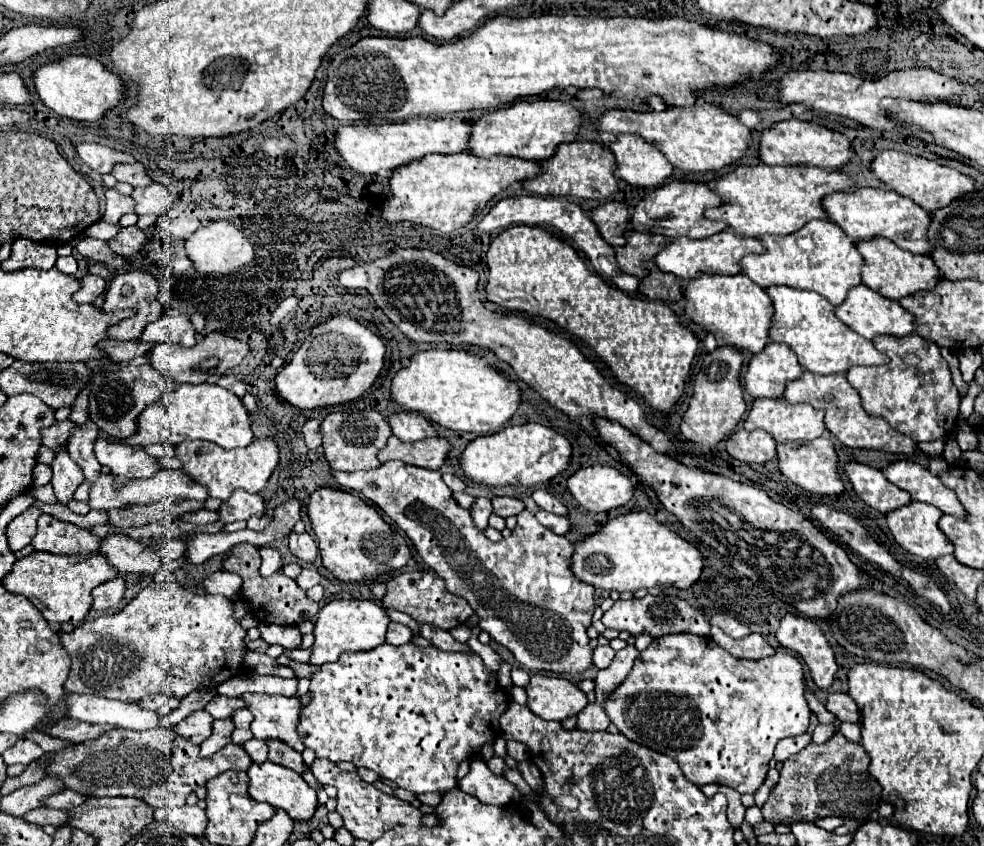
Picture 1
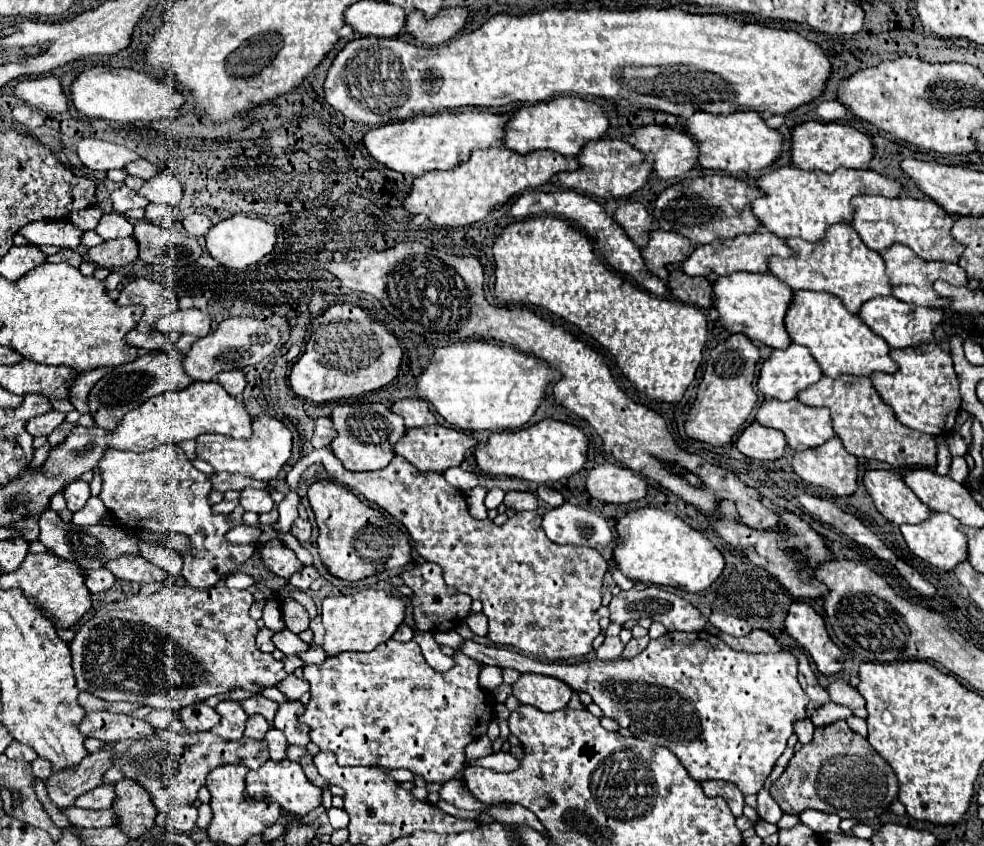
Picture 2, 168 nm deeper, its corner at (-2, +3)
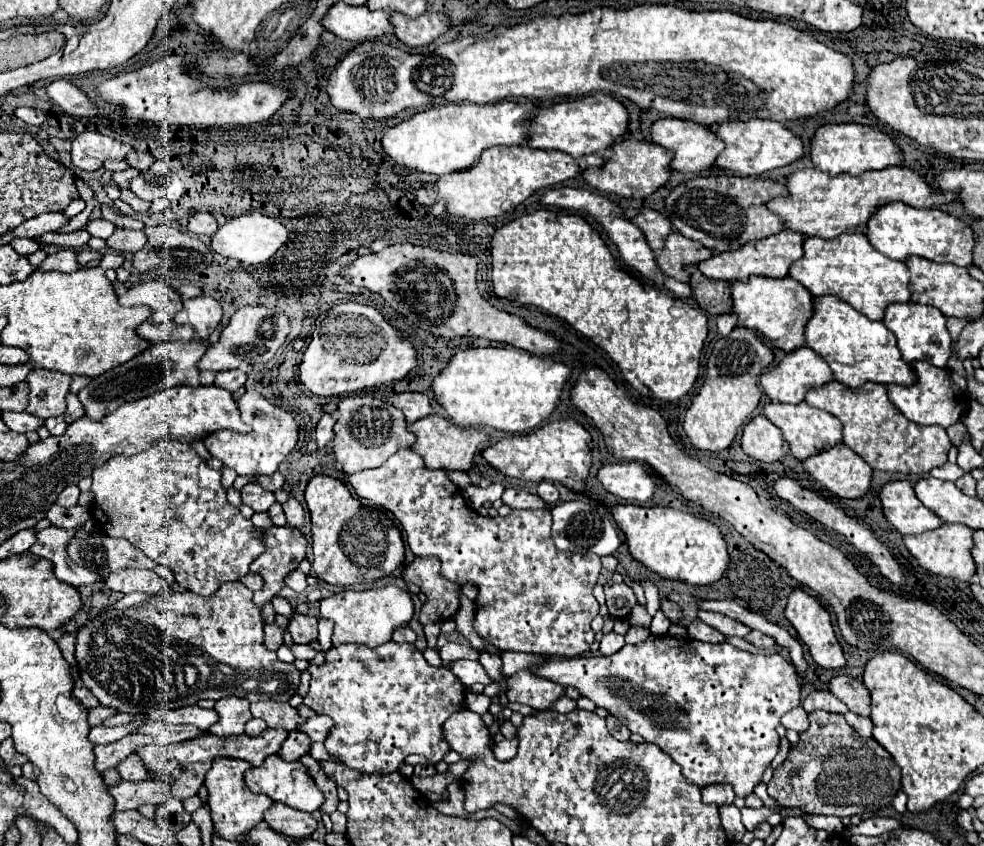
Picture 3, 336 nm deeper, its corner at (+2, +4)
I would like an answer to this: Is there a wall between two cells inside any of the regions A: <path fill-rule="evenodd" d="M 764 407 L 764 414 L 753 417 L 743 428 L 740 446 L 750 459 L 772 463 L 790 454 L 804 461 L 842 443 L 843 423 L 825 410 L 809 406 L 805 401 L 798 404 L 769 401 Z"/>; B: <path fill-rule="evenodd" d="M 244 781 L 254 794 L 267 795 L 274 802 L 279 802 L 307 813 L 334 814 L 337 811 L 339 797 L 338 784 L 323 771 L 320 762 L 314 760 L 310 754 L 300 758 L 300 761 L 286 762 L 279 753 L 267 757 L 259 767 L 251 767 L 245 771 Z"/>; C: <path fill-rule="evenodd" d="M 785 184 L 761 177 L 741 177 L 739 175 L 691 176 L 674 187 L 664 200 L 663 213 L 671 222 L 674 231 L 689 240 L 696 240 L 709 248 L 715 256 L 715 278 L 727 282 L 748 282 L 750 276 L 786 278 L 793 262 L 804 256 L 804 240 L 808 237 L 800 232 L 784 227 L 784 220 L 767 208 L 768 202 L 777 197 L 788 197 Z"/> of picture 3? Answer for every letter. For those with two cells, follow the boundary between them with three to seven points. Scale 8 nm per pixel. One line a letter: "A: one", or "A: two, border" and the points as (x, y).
A: two, border (763, 415), (778, 429), (788, 446), (789, 453)
B: two, border (300, 760), (323, 795), (320, 810)
C: two, border (784, 228), (772, 235), (744, 243), (731, 251), (723, 251), (717, 254)

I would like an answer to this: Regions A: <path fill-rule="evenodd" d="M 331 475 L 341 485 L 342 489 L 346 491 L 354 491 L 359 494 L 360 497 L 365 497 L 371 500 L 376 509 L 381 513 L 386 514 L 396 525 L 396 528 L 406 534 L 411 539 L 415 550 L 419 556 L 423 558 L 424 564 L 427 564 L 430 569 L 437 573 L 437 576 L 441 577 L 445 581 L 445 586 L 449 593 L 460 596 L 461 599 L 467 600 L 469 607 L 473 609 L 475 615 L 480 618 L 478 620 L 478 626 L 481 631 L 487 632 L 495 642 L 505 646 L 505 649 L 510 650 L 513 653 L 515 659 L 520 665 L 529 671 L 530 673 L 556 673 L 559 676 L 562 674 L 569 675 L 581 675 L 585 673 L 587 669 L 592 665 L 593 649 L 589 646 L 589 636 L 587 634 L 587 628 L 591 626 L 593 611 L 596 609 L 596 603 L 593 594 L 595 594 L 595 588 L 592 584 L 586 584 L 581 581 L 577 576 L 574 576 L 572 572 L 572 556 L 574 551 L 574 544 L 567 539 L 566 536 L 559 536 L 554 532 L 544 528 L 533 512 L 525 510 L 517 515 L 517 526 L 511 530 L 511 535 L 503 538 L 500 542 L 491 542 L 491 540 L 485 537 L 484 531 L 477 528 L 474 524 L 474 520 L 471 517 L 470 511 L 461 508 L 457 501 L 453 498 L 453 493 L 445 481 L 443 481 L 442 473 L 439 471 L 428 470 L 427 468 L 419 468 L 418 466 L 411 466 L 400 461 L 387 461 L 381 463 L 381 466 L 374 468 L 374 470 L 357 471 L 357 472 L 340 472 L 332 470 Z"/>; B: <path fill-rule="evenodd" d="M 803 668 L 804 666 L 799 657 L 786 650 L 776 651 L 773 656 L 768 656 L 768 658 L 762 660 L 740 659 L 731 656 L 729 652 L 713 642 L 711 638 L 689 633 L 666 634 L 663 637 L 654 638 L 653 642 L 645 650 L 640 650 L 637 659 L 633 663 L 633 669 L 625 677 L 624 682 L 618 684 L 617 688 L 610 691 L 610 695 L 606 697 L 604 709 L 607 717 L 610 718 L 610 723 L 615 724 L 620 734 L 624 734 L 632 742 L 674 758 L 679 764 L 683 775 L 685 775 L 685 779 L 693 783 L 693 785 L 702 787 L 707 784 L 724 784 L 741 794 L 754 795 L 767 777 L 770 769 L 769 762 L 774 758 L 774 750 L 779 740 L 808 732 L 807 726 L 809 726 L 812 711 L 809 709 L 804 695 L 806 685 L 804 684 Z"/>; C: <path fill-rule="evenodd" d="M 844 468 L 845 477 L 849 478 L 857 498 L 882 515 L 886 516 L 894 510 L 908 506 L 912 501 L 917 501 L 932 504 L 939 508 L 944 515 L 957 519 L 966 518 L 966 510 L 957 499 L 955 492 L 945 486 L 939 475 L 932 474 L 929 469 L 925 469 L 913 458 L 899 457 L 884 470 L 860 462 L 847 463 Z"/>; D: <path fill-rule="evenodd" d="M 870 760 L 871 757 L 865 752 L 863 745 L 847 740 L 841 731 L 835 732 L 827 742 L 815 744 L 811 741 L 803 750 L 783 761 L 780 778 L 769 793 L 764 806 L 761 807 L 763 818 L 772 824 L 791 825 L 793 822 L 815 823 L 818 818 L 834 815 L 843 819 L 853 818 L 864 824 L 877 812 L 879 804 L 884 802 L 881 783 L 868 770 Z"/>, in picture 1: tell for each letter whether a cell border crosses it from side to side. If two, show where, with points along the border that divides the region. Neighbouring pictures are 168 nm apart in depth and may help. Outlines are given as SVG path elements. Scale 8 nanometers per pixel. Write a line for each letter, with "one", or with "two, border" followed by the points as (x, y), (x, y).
A: one
B: one
C: two, border (882, 470), (884, 476), (891, 483), (903, 489), (912, 500)
D: one

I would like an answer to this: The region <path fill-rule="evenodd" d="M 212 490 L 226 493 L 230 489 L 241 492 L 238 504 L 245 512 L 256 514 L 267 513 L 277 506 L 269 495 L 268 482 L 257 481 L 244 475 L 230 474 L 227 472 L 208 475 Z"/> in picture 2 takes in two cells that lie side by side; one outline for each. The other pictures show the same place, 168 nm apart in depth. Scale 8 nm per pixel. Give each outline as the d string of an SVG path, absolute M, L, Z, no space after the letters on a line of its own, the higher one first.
M222 472L208 475L208 479L212 484L212 490L221 493L226 493L226 491L230 491L230 489L236 489L236 491L241 492L241 490L246 487L268 490L268 482L257 481L249 477L244 477L244 475Z
M246 487L241 490L238 504L243 507L245 512L256 514L267 513L277 506L269 493L270 490Z

